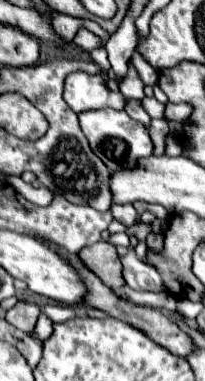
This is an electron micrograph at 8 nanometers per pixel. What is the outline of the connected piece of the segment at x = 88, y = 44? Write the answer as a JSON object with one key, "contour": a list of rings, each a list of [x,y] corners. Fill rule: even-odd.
{"contour":[[[81,28],[81,30],[77,32],[77,36],[73,38],[73,42],[75,42],[79,48],[83,48],[85,52],[91,52],[91,50],[95,50],[95,48],[101,48],[101,46],[103,46],[101,38],[99,38],[99,36],[95,36],[93,32],[85,30],[85,28]]]}

